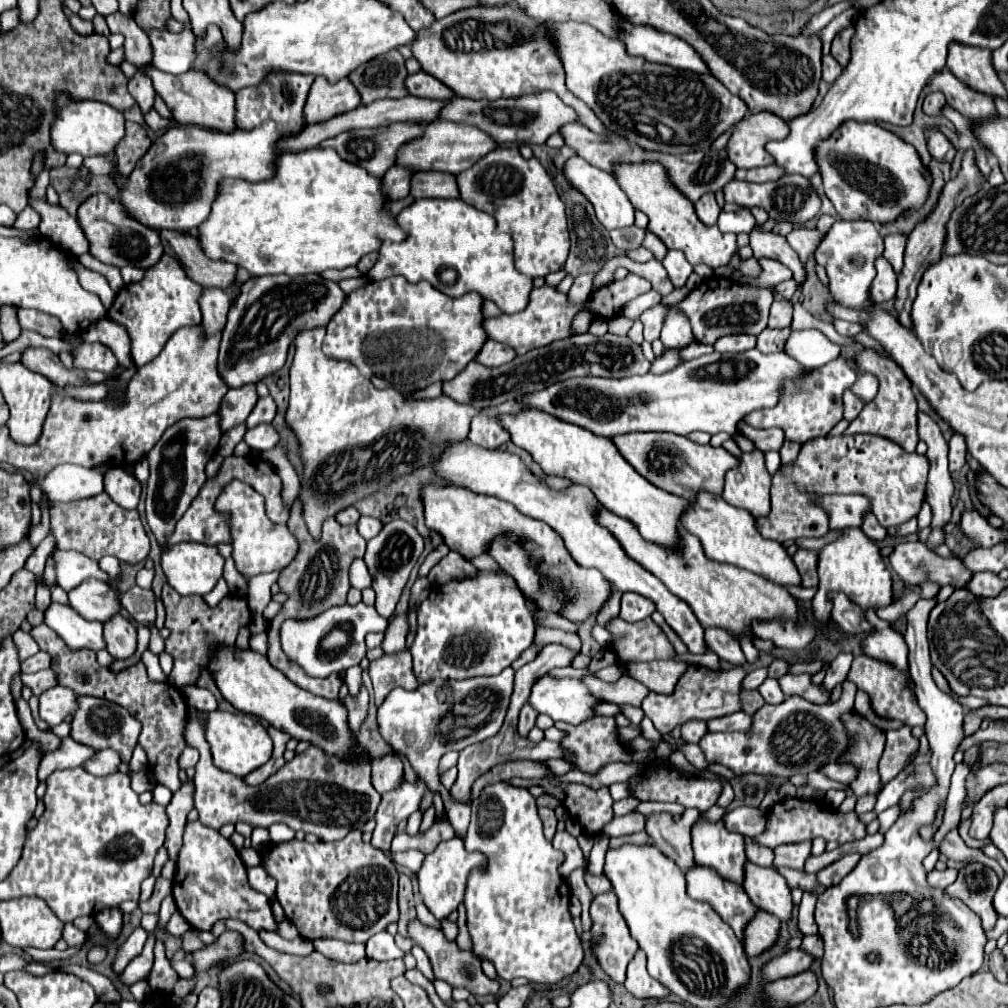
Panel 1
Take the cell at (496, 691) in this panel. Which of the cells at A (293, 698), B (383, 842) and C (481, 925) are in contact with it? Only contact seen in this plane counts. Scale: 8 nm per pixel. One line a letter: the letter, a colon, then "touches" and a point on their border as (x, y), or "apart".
A: apart
B: touches (424, 782)
C: touches (470, 819)

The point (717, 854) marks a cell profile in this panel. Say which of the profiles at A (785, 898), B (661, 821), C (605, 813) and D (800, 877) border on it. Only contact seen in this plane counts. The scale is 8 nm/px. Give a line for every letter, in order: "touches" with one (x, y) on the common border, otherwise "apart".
A: touches (743, 872)
B: touches (691, 841)
C: apart
D: apart

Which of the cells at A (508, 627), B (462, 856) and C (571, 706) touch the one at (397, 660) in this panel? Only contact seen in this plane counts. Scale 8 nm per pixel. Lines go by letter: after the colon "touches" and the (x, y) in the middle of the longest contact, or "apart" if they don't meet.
A: touches (412, 666)
B: apart
C: apart

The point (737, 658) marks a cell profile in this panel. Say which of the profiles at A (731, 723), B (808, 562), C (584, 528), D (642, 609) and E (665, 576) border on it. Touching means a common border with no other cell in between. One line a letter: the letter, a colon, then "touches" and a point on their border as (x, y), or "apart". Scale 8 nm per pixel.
A: apart
B: apart
C: touches (705, 640)
D: apart
E: touches (723, 629)

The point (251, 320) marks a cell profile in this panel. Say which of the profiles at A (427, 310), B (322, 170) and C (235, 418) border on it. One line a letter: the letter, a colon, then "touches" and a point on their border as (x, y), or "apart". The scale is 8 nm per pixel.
A: touches (337, 311)
B: touches (285, 274)
C: touches (242, 386)

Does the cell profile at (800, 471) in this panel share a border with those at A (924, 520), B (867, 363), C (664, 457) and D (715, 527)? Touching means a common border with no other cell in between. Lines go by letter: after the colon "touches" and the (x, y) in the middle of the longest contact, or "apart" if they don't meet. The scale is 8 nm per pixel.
A: touches (920, 509)
B: touches (885, 438)
C: apart
D: touches (764, 536)

